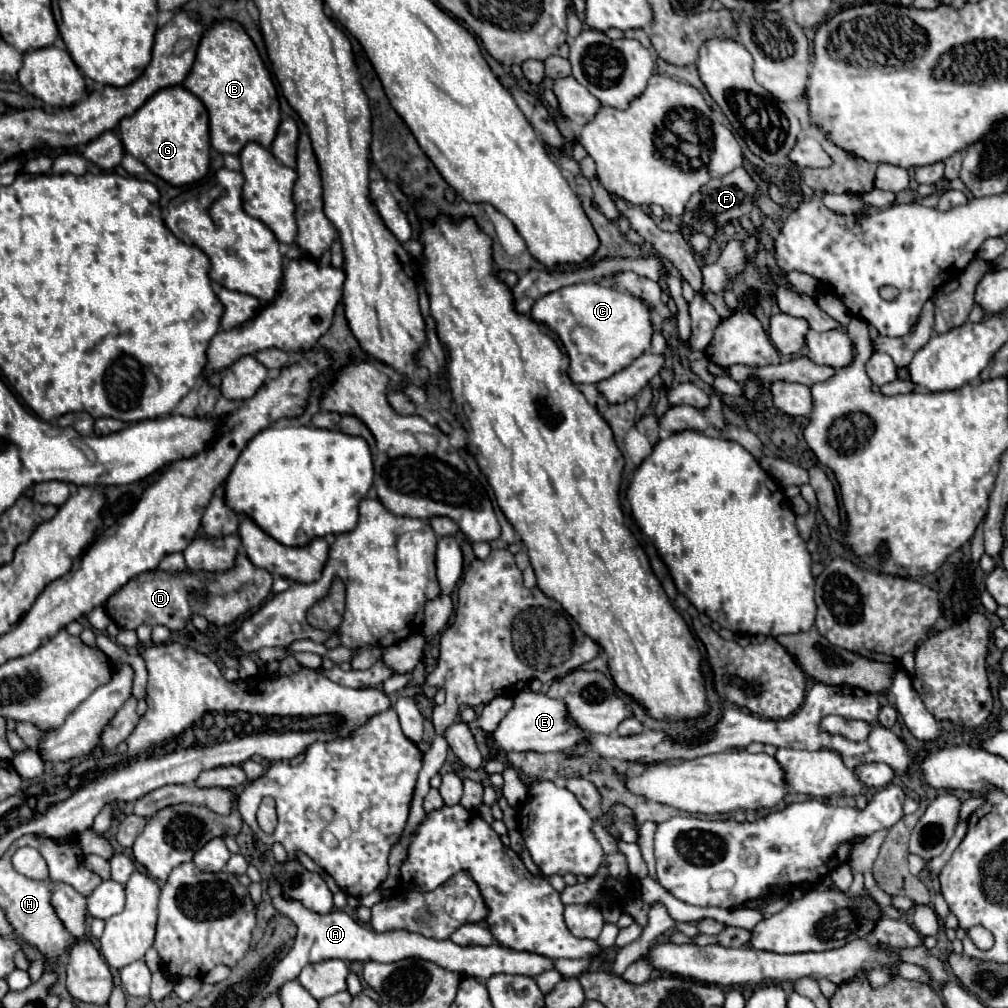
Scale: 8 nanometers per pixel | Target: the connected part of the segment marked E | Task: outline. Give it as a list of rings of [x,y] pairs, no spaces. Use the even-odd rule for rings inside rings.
[[[524,690],[516,694],[512,710],[486,738],[486,746],[498,752],[562,752],[586,742],[582,730],[566,718],[566,706],[560,700],[552,700],[544,692]]]

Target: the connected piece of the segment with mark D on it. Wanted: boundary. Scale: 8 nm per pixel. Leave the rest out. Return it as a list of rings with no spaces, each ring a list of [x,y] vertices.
[[[240,554],[236,558],[236,566],[226,572],[208,574],[208,572],[164,572],[164,570],[152,570],[144,572],[136,578],[132,578],[122,590],[114,592],[104,608],[110,614],[110,618],[126,630],[136,630],[140,624],[156,626],[162,624],[170,630],[182,630],[186,622],[194,616],[206,616],[208,622],[224,626],[236,620],[238,616],[246,614],[250,608],[260,606],[272,588],[272,574],[256,568],[248,556]]]

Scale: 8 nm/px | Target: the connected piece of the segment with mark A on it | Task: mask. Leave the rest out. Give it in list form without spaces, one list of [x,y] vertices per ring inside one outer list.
[[[270,880],[268,892],[270,892],[270,898],[272,898],[276,910],[280,910],[282,914],[286,914],[288,918],[294,920],[294,924],[298,926],[298,934],[296,934],[296,940],[294,940],[294,946],[290,948],[290,952],[270,968],[270,974],[262,986],[262,998],[278,994],[278,990],[286,982],[298,978],[298,974],[304,966],[316,964],[322,960],[330,960],[330,958],[340,958],[340,960],[348,960],[348,962],[368,962],[368,960],[398,962],[398,960],[406,960],[406,958],[422,958],[422,960],[434,962],[434,964],[438,964],[450,972],[480,978],[480,980],[488,980],[490,976],[500,974],[500,972],[538,976],[538,974],[554,968],[552,958],[546,958],[540,954],[530,954],[530,952],[510,950],[510,948],[500,946],[500,944],[458,946],[452,940],[434,940],[434,938],[426,938],[418,932],[408,932],[408,930],[374,932],[374,930],[368,930],[364,924],[356,922],[344,910],[334,910],[328,914],[316,914],[316,912],[304,908],[296,900],[286,900],[280,892],[280,886],[274,880]]]

